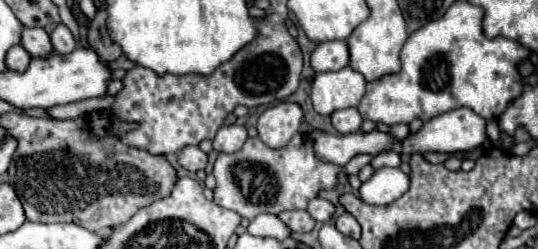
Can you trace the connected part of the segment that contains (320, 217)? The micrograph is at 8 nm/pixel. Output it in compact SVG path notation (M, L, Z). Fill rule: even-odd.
M315 198L315 200L309 202L307 212L309 212L309 216L311 216L313 220L317 220L317 222L329 222L329 218L331 218L333 212L335 212L335 206L333 206L331 202L323 200L323 198Z

